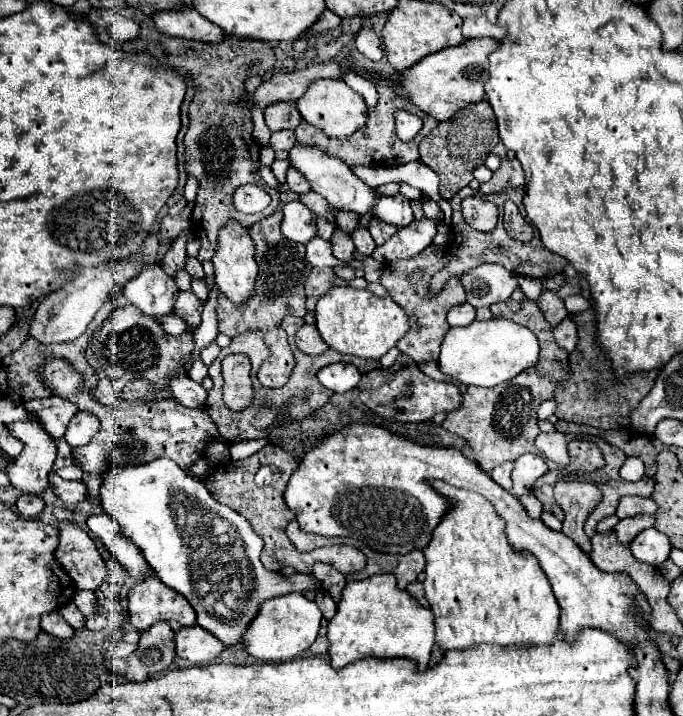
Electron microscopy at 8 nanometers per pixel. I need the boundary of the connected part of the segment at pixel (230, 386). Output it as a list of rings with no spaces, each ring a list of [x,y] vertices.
[[[232,354],[222,362],[224,376],[224,404],[232,410],[244,410],[252,400],[252,380],[250,362],[244,354]]]

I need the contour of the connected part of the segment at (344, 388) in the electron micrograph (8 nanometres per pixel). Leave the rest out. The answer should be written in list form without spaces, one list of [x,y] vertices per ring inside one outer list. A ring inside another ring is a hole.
[[[332,364],[318,370],[318,380],[332,392],[348,392],[358,386],[360,372],[354,364]]]

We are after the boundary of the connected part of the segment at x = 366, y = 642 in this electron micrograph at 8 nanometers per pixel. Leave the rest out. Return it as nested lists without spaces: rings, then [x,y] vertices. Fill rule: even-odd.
[[[390,574],[372,576],[368,580],[350,582],[342,590],[342,600],[338,602],[338,612],[328,624],[330,640],[330,664],[340,670],[346,664],[352,664],[358,658],[408,658],[416,662],[418,670],[426,670],[430,660],[430,650],[434,646],[434,614],[428,608],[422,608],[406,590],[396,586],[396,580]]]

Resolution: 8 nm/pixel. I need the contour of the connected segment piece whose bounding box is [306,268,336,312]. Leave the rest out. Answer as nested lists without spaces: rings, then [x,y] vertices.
[[[328,268],[328,276],[324,270],[324,274],[314,274],[306,280],[306,308],[308,308],[308,312],[316,310],[316,302],[334,286],[332,284],[334,278],[336,278],[334,268]]]

